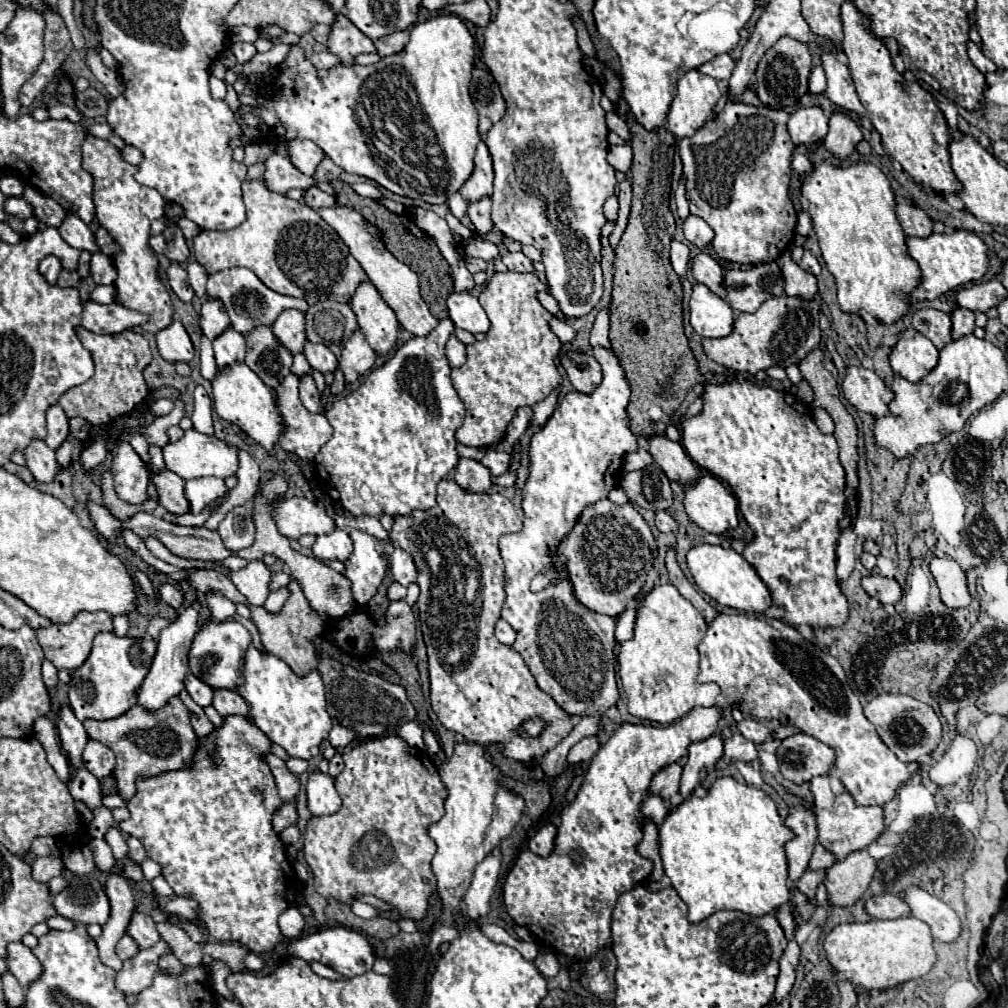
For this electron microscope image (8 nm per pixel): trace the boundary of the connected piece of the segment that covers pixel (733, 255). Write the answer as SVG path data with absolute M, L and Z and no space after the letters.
M729 100L723 112L713 114L693 136L677 140L687 186L687 202L693 216L703 218L715 232L715 254L727 262L765 264L773 262L790 246L796 234L797 212L789 200L791 154L795 144L787 132L789 112L769 106L751 106Z

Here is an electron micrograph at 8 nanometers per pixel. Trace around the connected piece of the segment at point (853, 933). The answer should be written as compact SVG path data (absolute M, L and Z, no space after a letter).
M905 916L897 920L869 920L869 922L851 922L835 926L825 942L823 950L829 966L849 976L847 980L855 986L857 994L869 990L887 990L909 980L917 980L935 964L933 936L925 922Z

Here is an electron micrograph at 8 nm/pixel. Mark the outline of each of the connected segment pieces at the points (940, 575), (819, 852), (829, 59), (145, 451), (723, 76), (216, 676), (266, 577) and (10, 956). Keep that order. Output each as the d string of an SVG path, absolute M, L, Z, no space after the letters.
M935 556L931 560L929 568L939 586L943 604L947 604L949 608L961 608L971 602L965 572L961 570L961 566L955 560Z
M821 844L815 846L815 852L809 860L809 870L823 870L823 868L831 868L835 864L833 854L829 854Z
M825 50L821 54L821 66L827 74L827 90L825 90L825 96L845 108L845 110L851 110L855 114L865 114L865 108L863 104L859 102L859 96L855 92L855 86L853 86L853 80L851 80L851 74L849 74L849 68L847 64L841 64L837 60L837 54L831 52L831 50Z
M141 434L133 436L133 438L131 438L131 446L133 446L133 450L141 456L141 460L143 460L145 464L151 462L151 458L149 458L149 444L147 444L145 436L141 436Z
M721 54L717 58L713 58L711 62L705 62L699 70L715 80L729 80L731 74L733 74L733 68L735 68L735 62L731 60L729 54Z
M235 620L229 622L207 622L195 636L189 652L189 668L191 672L201 678L205 684L213 688L237 688L243 678L243 662L245 650L251 644L251 634L247 628Z
M259 560L249 562L245 568L231 572L231 582L237 586L237 590L253 604L263 606L269 596L269 584L271 584L273 572Z
M21 942L7 944L5 962L7 962L7 970L19 980L19 984L23 988L29 986L29 982L33 982L33 978L37 978L37 974L41 974L41 962L37 962L33 952L27 946L23 946Z

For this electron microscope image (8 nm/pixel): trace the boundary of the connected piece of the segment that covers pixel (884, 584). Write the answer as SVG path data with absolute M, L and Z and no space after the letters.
M871 574L871 576L863 578L861 586L871 598L879 600L881 604L897 604L901 600L901 586L897 584L895 578Z

